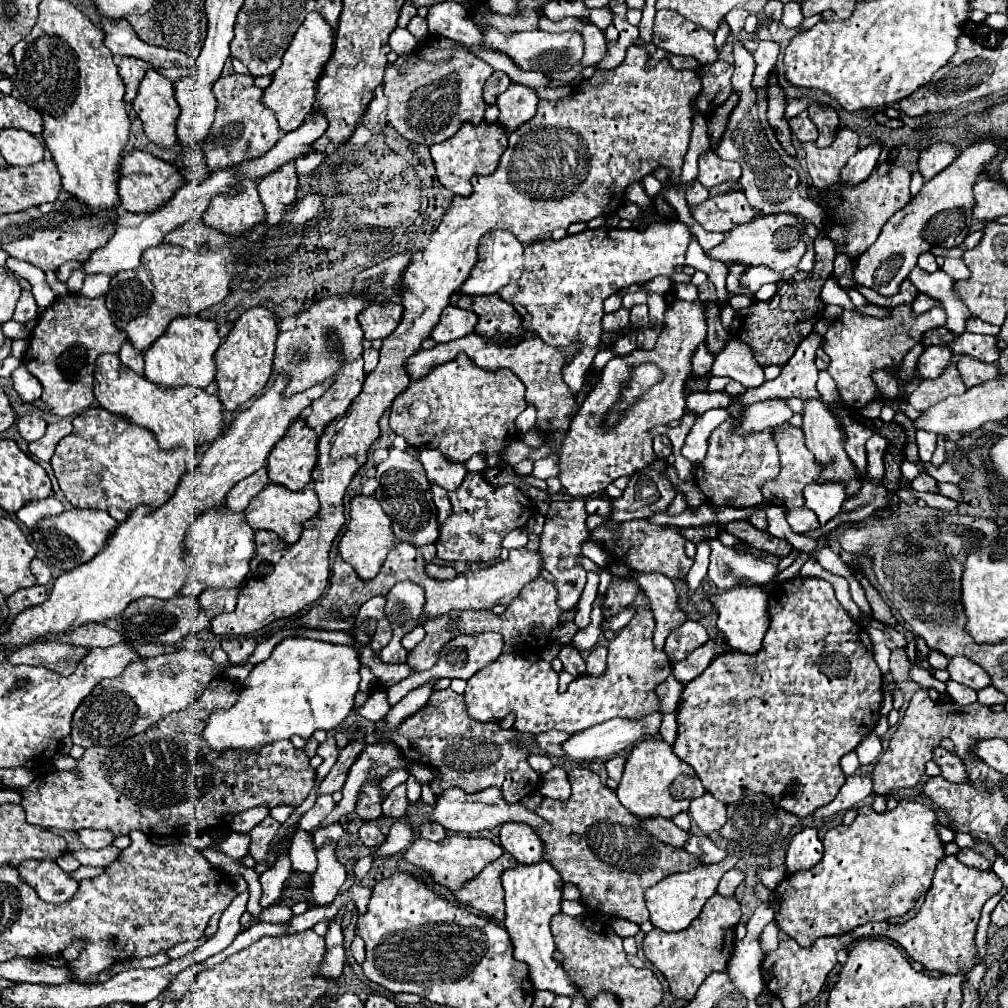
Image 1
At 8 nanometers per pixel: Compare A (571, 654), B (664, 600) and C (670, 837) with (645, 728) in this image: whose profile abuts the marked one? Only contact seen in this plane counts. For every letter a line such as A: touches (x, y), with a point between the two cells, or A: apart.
A: apart
B: apart
C: apart

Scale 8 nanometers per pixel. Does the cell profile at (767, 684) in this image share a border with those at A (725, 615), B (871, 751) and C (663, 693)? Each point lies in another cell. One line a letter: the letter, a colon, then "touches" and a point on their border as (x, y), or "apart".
A: touches (764, 635)
B: touches (862, 738)
C: touches (679, 698)

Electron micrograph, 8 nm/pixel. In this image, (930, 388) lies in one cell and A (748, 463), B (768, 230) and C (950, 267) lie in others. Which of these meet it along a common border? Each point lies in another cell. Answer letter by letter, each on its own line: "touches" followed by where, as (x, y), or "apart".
A: apart
B: apart
C: apart

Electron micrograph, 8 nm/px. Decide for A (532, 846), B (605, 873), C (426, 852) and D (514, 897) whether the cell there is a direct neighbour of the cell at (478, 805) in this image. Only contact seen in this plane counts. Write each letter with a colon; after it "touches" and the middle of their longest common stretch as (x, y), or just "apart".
A: touches (518, 822)
B: touches (540, 815)
C: touches (467, 834)
D: apart

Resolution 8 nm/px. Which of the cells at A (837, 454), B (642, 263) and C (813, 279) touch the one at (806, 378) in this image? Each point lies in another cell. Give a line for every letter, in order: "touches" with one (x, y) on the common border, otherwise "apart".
A: touches (811, 398)
B: apart
C: touches (794, 351)

